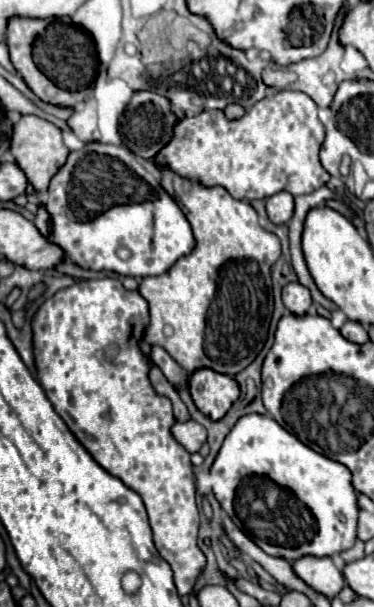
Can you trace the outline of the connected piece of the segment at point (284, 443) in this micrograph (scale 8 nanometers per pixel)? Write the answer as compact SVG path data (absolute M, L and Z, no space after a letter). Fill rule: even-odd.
M268 414L242 416L226 436L212 466L214 496L232 522L266 554L290 562L302 556L334 556L354 546L358 494L350 478L352 474L344 464L314 452ZM262 472L266 472L264 478L294 494L298 502L266 502L266 496L260 494L264 484L256 482ZM236 488L238 508L234 508Z

